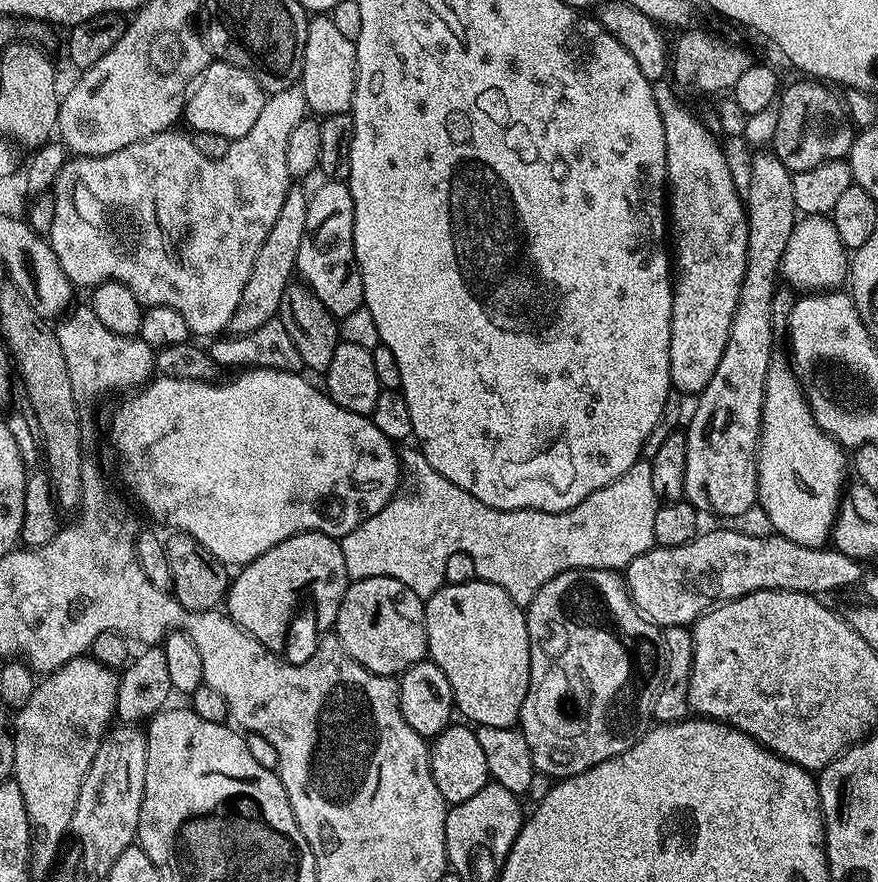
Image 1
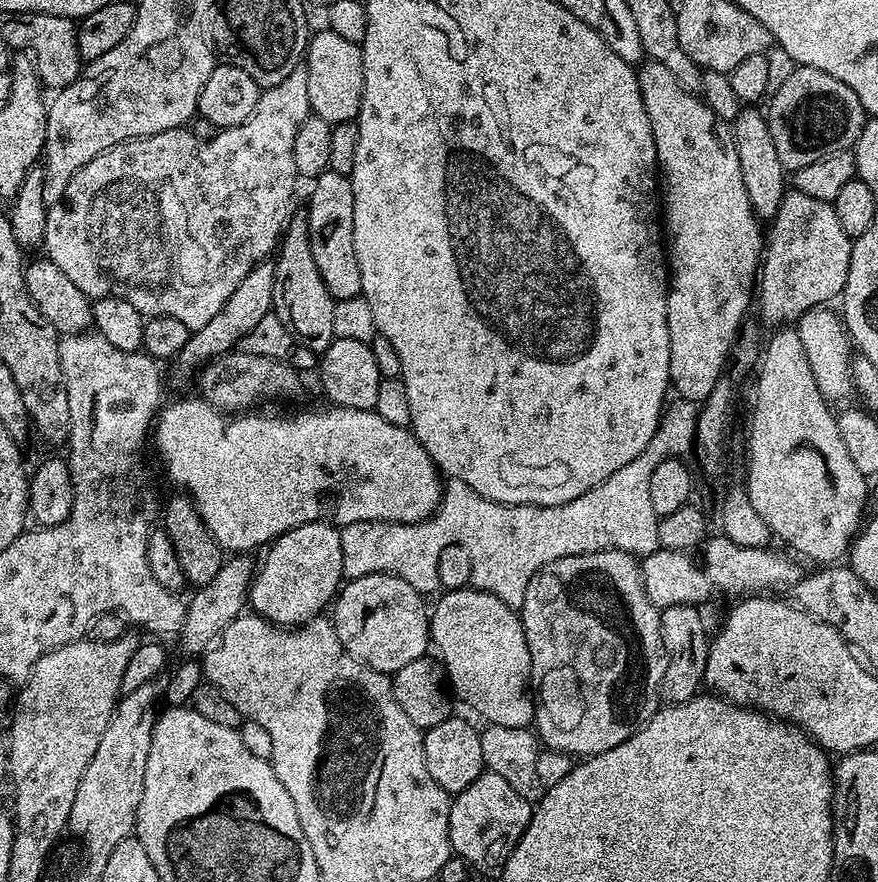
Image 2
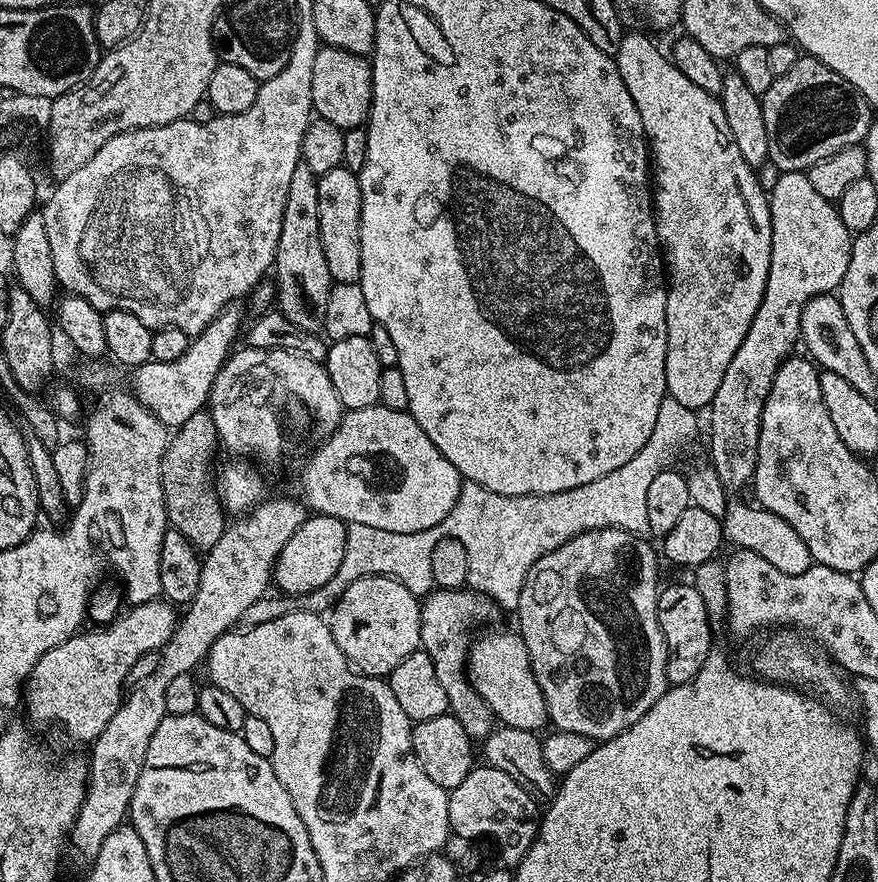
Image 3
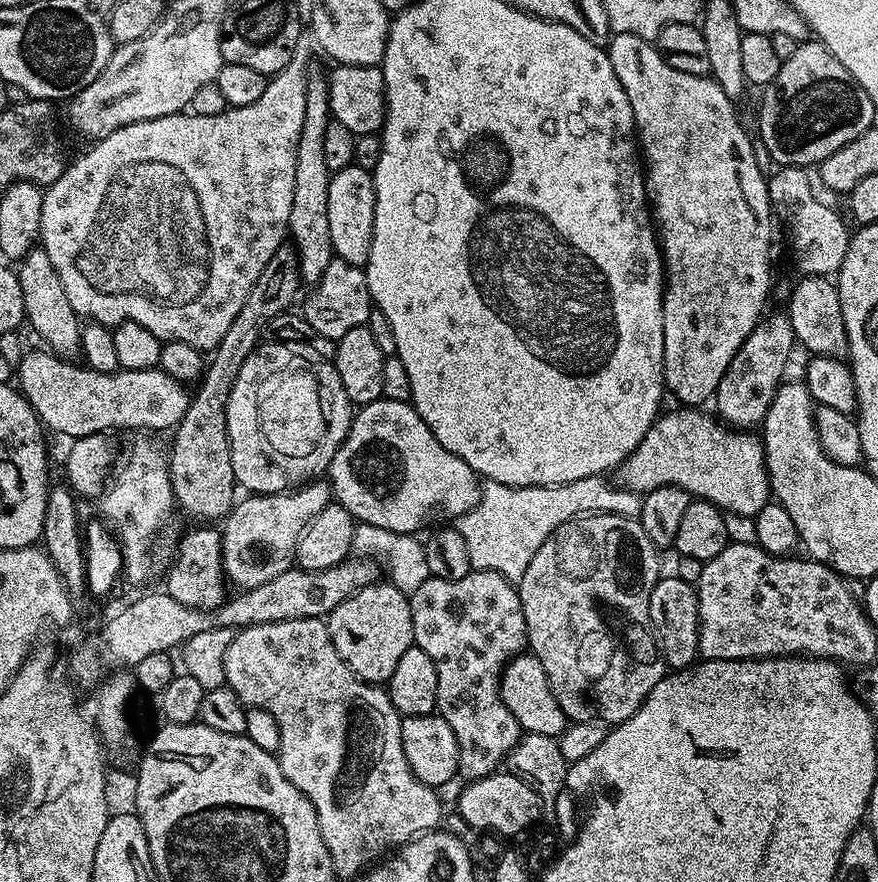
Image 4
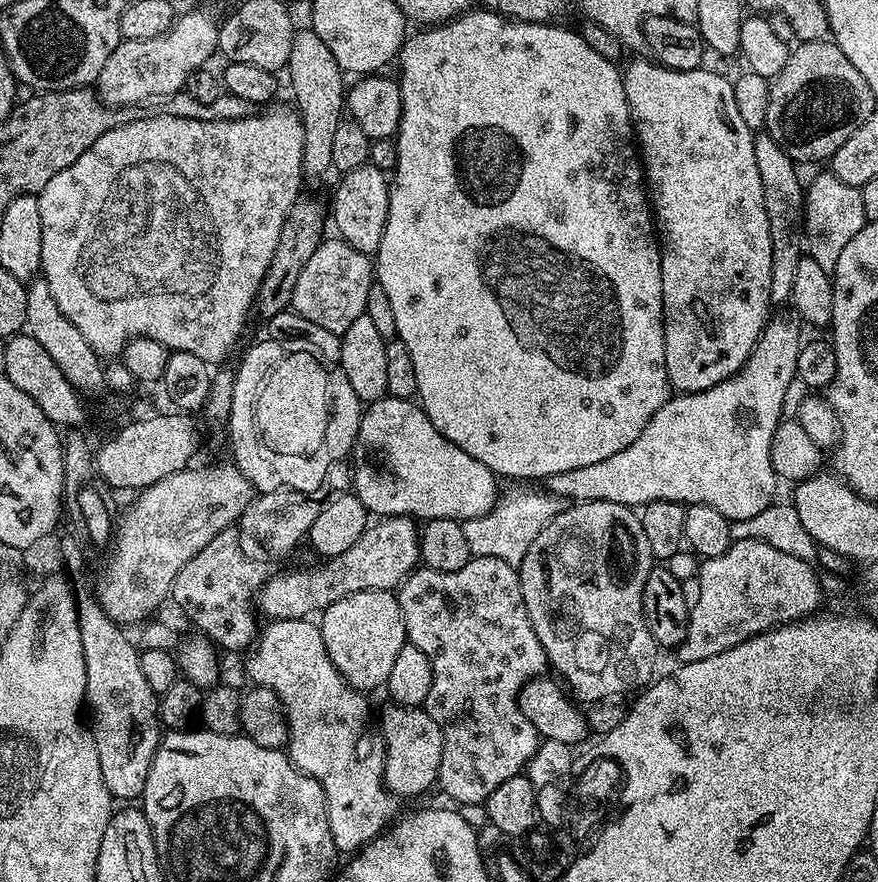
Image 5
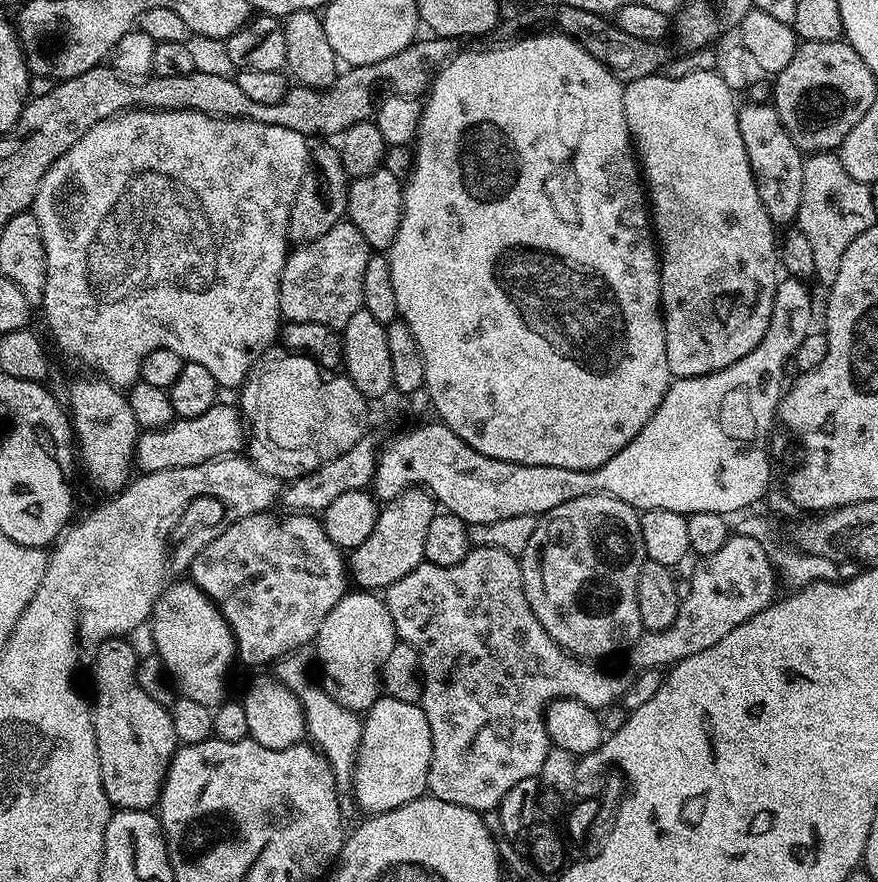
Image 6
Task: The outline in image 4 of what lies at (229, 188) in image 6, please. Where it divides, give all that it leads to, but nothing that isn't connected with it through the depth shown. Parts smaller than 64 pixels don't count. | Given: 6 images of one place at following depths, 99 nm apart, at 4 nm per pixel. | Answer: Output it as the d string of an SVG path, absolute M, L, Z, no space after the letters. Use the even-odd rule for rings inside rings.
M301 34L290 62L269 79L266 90L262 90L261 96L255 102L250 102L250 106L228 106L223 109L225 112L212 112L209 116L177 114L122 126L93 143L89 152L82 153L73 164L71 161L64 173L43 189L39 243L46 254L50 254L50 262L54 270L58 270L66 298L70 298L70 306L74 306L77 316L109 326L125 324L127 320L138 322L138 326L146 326L146 330L150 330L150 334L154 334L161 342L186 342L186 346L194 346L204 354L216 349L218 342L222 342L222 337L226 335L230 322L234 322L238 310L242 310L242 302L246 302L250 286L258 282L258 274L262 274L266 262L274 258L274 250L278 250L288 236L290 206L294 206L294 162L298 154L298 138L302 134L302 118L306 118L308 59L312 52L314 41L311 35Z

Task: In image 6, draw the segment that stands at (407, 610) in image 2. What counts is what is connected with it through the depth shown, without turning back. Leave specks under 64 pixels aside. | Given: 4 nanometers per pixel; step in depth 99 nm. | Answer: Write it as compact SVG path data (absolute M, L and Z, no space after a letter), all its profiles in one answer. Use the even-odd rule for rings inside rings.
M368 590L349 591L340 599L338 606L334 606L334 610L330 610L330 614L326 614L314 641L316 656L320 659L320 672L324 675L323 688L343 708L348 708L357 714L367 713L368 709L372 708L374 702L382 695L380 668L390 655L390 650L394 650L396 643L398 643L396 627L390 618L390 610L384 605L383 599Z

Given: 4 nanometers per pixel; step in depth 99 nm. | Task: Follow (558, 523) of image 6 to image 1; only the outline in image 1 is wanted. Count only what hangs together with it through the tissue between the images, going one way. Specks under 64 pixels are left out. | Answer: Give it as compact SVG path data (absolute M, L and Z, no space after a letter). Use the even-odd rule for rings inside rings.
M611 568L566 570L562 574L550 578L550 582L546 582L546 586L542 586L542 590L538 590L538 594L534 594L534 598L526 606L526 615L528 617L528 637L530 638L530 682L528 683L528 693L522 702L518 727L524 733L526 742L530 746L530 754L537 773L551 778L582 774L586 770L598 766L598 762L606 762L606 758L614 758L633 748L648 733L649 728L653 727L652 707L656 701L656 694L660 690L666 657L664 655L664 634L660 625L647 620L638 610L638 606L634 606L623 575Z

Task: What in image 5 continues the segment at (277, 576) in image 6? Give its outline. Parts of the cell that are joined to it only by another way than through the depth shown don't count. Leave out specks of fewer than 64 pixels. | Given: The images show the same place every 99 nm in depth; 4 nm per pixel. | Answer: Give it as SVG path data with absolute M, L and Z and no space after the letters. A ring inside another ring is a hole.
M232 528L222 530L210 542L206 542L206 546L202 546L202 550L198 550L198 554L194 554L194 558L190 558L190 562L186 562L186 566L182 566L182 570L178 570L170 593L171 603L176 603L184 611L185 618L196 627L193 629L211 640L217 649L228 654L247 653L258 639L256 603L260 589L266 581L266 573L264 574L254 561L244 557L243 547L245 548L245 545L242 543L241 537Z

